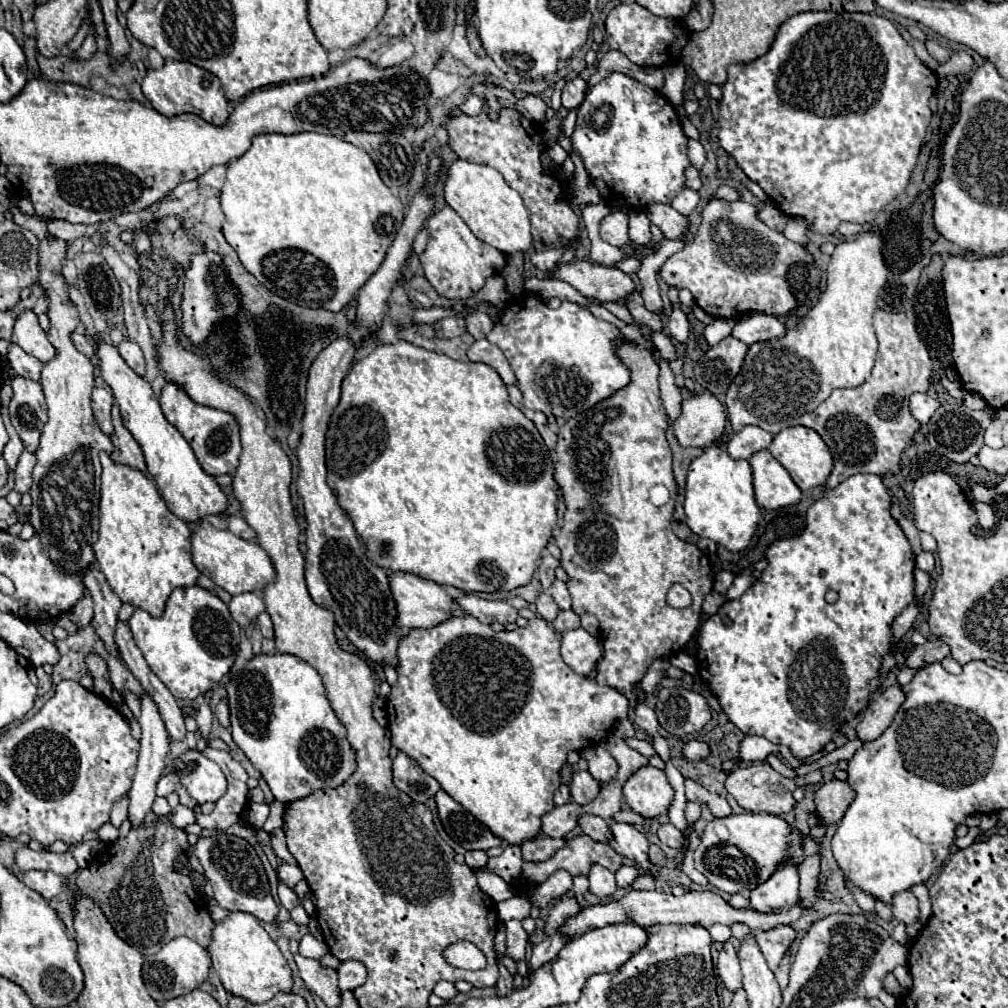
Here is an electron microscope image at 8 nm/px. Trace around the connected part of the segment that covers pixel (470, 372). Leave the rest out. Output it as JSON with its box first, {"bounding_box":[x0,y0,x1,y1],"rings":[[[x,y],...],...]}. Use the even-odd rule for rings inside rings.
{"bounding_box":[326,341,558,593],"rings":[[[398,341],[394,345],[378,345],[370,355],[366,355],[364,359],[360,361],[354,361],[348,375],[344,377],[342,381],[342,397],[340,397],[340,403],[338,407],[334,409],[332,413],[332,419],[330,419],[330,425],[328,425],[328,433],[326,433],[326,467],[328,467],[328,487],[334,491],[334,495],[338,497],[338,505],[348,513],[348,517],[352,519],[352,525],[356,529],[356,537],[358,541],[364,545],[366,549],[366,555],[372,559],[374,565],[382,567],[382,569],[388,569],[388,571],[404,571],[404,573],[414,573],[422,579],[430,579],[430,581],[436,581],[440,585],[452,585],[456,589],[462,589],[466,593],[476,593],[476,591],[484,591],[484,593],[494,593],[494,591],[512,591],[512,589],[518,589],[522,585],[528,585],[538,563],[540,563],[540,557],[542,557],[542,549],[548,545],[550,537],[552,537],[552,529],[556,527],[556,521],[558,521],[558,513],[556,513],[556,501],[558,497],[554,499],[554,467],[552,467],[552,457],[550,457],[550,451],[546,449],[538,429],[534,427],[534,423],[520,411],[516,409],[510,401],[508,401],[508,391],[506,391],[506,385],[504,381],[500,379],[500,375],[486,363],[472,363],[472,361],[454,361],[450,359],[448,355],[444,353],[434,353],[434,351],[426,351],[422,347],[416,347],[412,343],[406,343],[406,341]]]}

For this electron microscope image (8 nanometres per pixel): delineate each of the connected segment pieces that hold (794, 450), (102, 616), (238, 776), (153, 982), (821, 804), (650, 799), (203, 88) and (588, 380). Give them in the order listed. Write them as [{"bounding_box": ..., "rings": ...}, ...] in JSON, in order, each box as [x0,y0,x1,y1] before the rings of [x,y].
[{"bounding_box":[768,427,832,491],"rings":[[[788,427],[782,429],[778,435],[774,435],[772,445],[768,451],[774,455],[774,459],[790,473],[792,481],[804,491],[812,487],[820,487],[826,483],[830,471],[832,471],[832,455],[822,437],[808,427]]]},{"bounding_box":[84,565,122,659],"rings":[[[90,565],[84,571],[84,585],[90,591],[90,597],[94,601],[94,619],[92,627],[96,635],[106,645],[108,653],[116,659],[120,659],[120,653],[116,653],[116,641],[112,641],[112,629],[116,629],[118,611],[122,607],[120,599],[110,591],[104,575],[98,571],[96,565]]]},{"bounding_box":[196,747,248,831],"rings":[[[206,747],[204,755],[220,765],[220,769],[224,771],[226,781],[228,781],[228,791],[224,793],[224,797],[220,797],[216,801],[216,807],[210,815],[196,813],[196,817],[198,817],[196,823],[204,829],[226,831],[230,825],[234,825],[238,821],[242,809],[246,807],[246,801],[248,801],[248,797],[246,797],[248,795],[248,787],[246,787],[248,773],[244,771],[244,767],[238,761],[234,761],[230,757],[228,751],[218,751],[218,749]]]},{"bounding_box":[142,937,210,1001],"rings":[[[176,937],[170,943],[166,943],[156,955],[146,957],[142,967],[142,977],[148,993],[156,1001],[168,1001],[184,993],[192,993],[192,989],[198,989],[208,979],[208,971],[210,971],[208,951],[188,937]]]},{"bounding_box":[814,781,854,825],"rings":[[[826,781],[814,793],[816,817],[820,817],[820,825],[836,825],[844,817],[846,809],[854,801],[854,791],[844,781]]]},{"bounding_box":[624,765,674,817],"rings":[[[644,765],[624,783],[624,797],[632,811],[644,817],[660,817],[666,815],[674,791],[662,769]]]},{"bounding_box":[142,59,230,125],"rings":[[[168,59],[162,69],[154,71],[150,69],[142,81],[142,93],[150,101],[150,105],[162,113],[164,117],[174,117],[174,115],[184,115],[184,113],[194,113],[202,117],[204,121],[212,125],[224,125],[230,117],[228,111],[228,101],[224,97],[224,89],[220,85],[220,79],[212,75],[206,69],[200,69],[192,63],[186,61],[174,61]]]},{"bounding_box":[486,295,630,419],"rings":[[[524,295],[524,297],[516,299],[504,311],[504,315],[500,317],[498,323],[494,323],[494,329],[490,331],[490,335],[486,339],[490,343],[498,345],[500,351],[506,355],[506,359],[518,379],[518,389],[522,391],[524,407],[542,411],[546,415],[570,419],[570,417],[594,407],[602,399],[610,397],[614,391],[622,389],[624,385],[628,385],[630,373],[622,365],[622,361],[614,355],[614,349],[612,349],[612,343],[618,337],[622,337],[618,327],[594,317],[588,309],[584,309],[576,303],[564,301],[558,309],[550,309],[542,299],[538,299],[534,295]]]}]

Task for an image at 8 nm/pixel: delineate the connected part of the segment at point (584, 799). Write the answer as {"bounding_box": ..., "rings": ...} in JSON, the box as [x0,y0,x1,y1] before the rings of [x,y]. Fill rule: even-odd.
{"bounding_box":[570,771,600,805],"rings":[[[578,771],[578,773],[572,775],[570,793],[572,793],[574,803],[586,805],[586,803],[590,803],[590,801],[594,801],[598,797],[600,783],[588,771]]]}

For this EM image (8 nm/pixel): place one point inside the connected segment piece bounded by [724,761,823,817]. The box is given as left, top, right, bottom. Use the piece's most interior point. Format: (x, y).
(758, 788)

